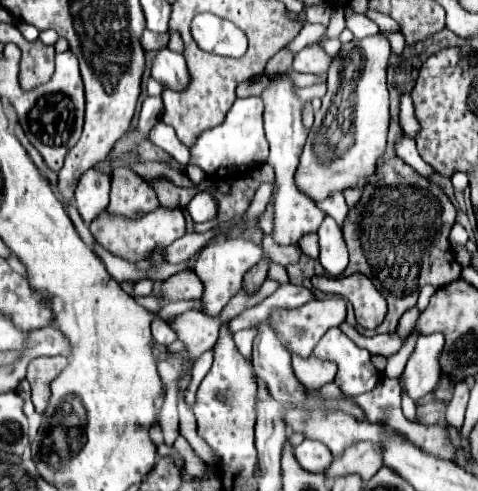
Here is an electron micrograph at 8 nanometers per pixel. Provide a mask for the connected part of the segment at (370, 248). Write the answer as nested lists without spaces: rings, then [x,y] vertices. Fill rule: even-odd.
[[[400,158],[378,164],[376,174],[380,180],[362,188],[358,204],[348,212],[342,226],[342,236],[350,252],[350,264],[344,274],[366,274],[388,302],[384,322],[376,330],[364,330],[364,336],[394,332],[400,316],[416,304],[422,286],[432,284],[440,288],[458,280],[462,272],[448,240],[456,220],[456,208],[444,190]]]

